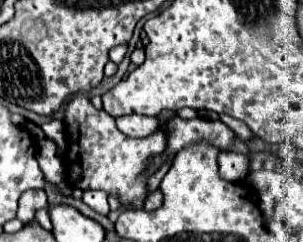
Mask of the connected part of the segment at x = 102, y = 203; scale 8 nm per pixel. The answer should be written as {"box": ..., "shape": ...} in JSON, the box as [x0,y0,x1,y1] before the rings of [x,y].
{"box":[82,190,110,214],"shape":[[[84,190],[82,192],[82,200],[90,206],[90,208],[94,208],[96,212],[100,212],[100,214],[108,214],[110,212],[110,206],[108,206],[108,200],[106,200],[108,196],[106,196],[106,192],[102,192],[102,190]]]}

